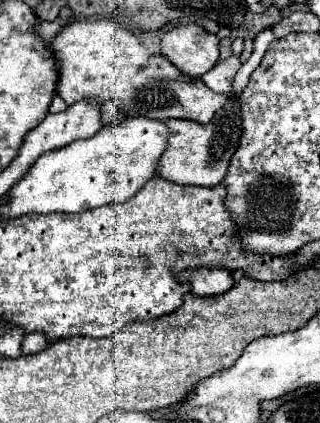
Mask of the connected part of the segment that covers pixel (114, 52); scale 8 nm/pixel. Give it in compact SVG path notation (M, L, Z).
M75 20L57 36L45 40L45 48L53 54L59 70L55 92L67 104L75 104L79 100L99 100L105 104L113 98L121 104L127 116L147 116L155 120L185 118L199 124L209 124L227 100L243 92L243 88L249 84L249 76L259 66L273 40L275 36L269 28L255 36L253 54L245 62L245 68L239 70L239 80L235 82L231 94L215 94L199 78L187 78L175 70L167 58L161 54L151 54L139 42L137 34L113 20Z

